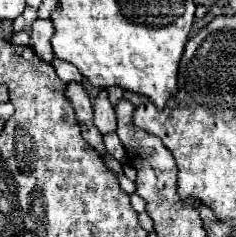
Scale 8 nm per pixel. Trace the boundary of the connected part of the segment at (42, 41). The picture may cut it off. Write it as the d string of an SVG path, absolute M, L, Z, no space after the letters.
M34 19L30 39L32 39L36 55L42 57L44 61L52 61L54 59L54 53L52 53L52 47L50 47L52 33L54 33L54 29L50 25L50 19Z

